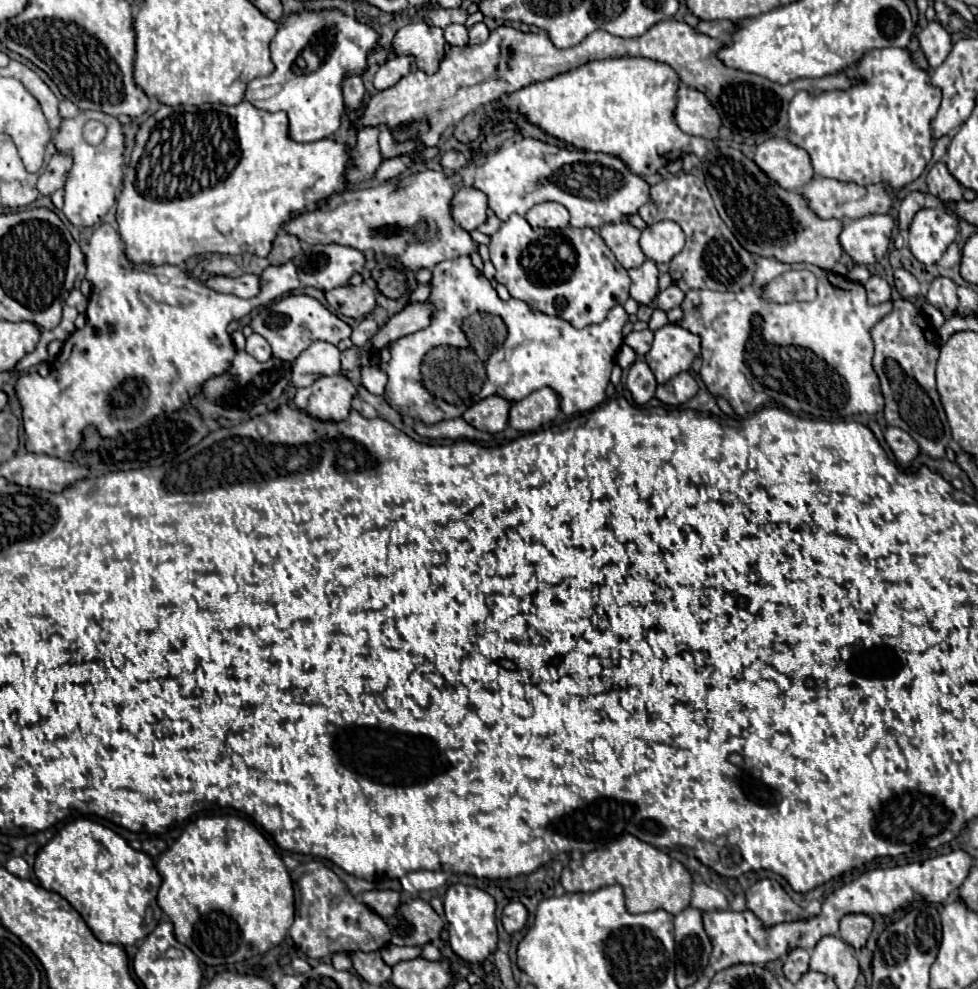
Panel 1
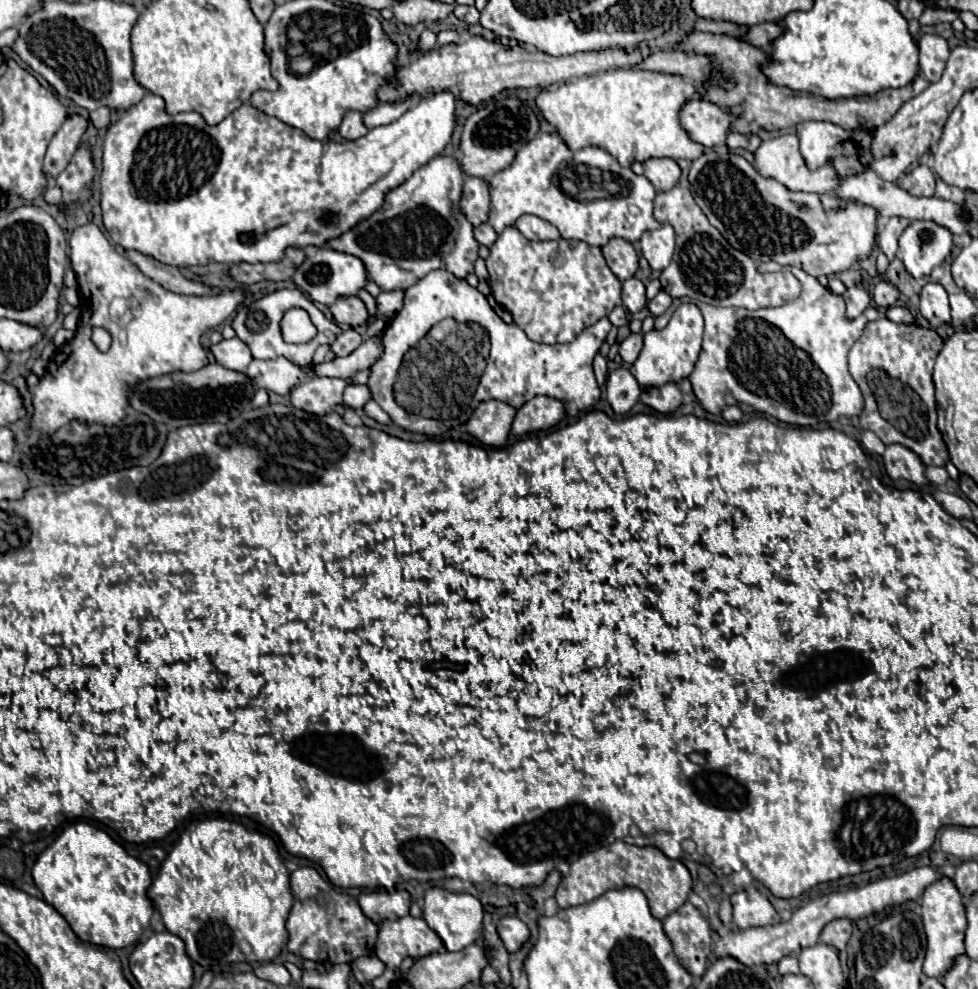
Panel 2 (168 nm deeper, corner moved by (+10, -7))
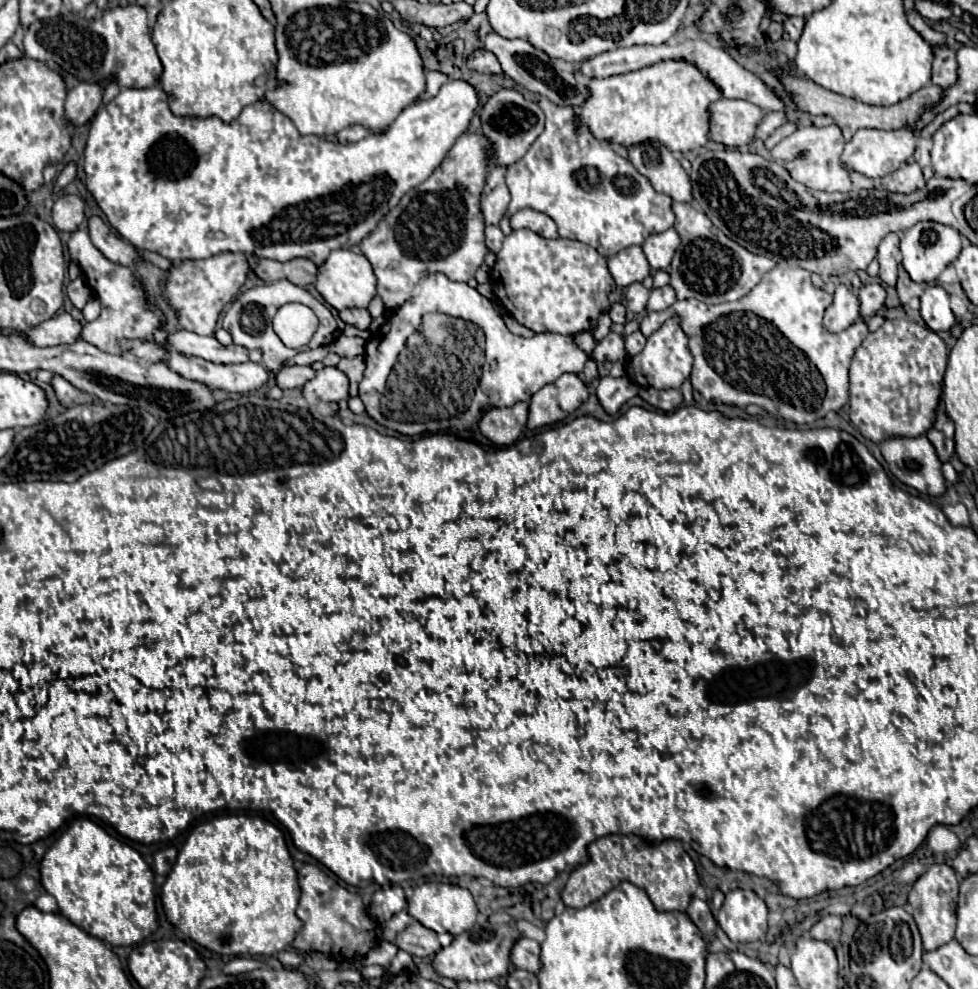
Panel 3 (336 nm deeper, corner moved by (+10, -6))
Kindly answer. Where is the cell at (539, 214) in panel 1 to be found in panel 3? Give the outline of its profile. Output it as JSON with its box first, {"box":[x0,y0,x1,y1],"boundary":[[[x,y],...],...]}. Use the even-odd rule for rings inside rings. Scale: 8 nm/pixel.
{"box":[510,209,558,239],"boundary":[[[522,209],[522,211],[514,213],[510,217],[510,225],[512,225],[512,229],[530,229],[530,231],[546,237],[546,239],[558,237],[556,223],[546,213],[540,213],[534,209]]]}

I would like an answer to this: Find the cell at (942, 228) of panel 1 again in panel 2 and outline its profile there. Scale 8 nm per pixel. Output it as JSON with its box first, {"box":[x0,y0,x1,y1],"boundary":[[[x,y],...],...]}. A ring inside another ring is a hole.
{"box":[900,220,952,278],"boundary":[[[916,220],[900,236],[900,258],[914,278],[928,276],[952,250],[952,232],[936,222]]]}

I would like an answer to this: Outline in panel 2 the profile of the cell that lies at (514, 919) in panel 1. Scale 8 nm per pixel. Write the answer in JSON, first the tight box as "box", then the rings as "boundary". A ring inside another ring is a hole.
{"box":[496,916,530,952],"boundary":[[[516,916],[500,918],[496,930],[498,930],[498,936],[502,938],[502,942],[504,942],[508,952],[516,952],[530,936],[526,924],[520,918],[516,918]]]}

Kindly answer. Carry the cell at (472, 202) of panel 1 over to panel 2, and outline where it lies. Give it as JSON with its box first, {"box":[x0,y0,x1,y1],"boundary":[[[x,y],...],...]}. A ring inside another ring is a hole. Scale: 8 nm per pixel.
{"box":[460,176,490,228],"boundary":[[[472,176],[464,178],[460,208],[474,228],[478,228],[482,222],[488,220],[490,194],[488,194],[488,184],[482,178],[472,178]]]}

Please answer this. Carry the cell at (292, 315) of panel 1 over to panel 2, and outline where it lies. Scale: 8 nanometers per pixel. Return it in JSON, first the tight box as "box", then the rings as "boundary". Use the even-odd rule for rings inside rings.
{"box":[232,290,342,364],"boundary":[[[276,290],[272,294],[266,294],[262,296],[260,300],[252,302],[250,306],[242,306],[232,322],[232,328],[236,330],[236,336],[248,344],[248,348],[252,350],[252,356],[258,358],[258,360],[274,360],[278,356],[286,356],[288,360],[294,360],[296,364],[308,364],[312,362],[312,356],[316,352],[318,346],[322,344],[332,344],[336,340],[336,336],[342,332],[334,322],[330,322],[316,306],[312,300],[308,300],[300,290]],[[292,308],[302,308],[306,310],[310,316],[312,316],[312,324],[318,328],[318,334],[306,342],[306,344],[288,344],[284,338],[282,338],[282,328],[280,328],[280,322],[284,318],[284,314]]]}

